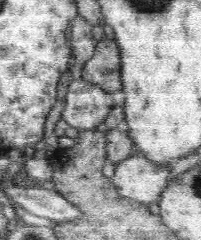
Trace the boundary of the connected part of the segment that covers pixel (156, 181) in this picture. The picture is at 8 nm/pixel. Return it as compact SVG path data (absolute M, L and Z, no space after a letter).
M138 152L114 165L115 175L110 181L123 199L147 206L158 204L170 184L172 166L157 166L143 159Z

